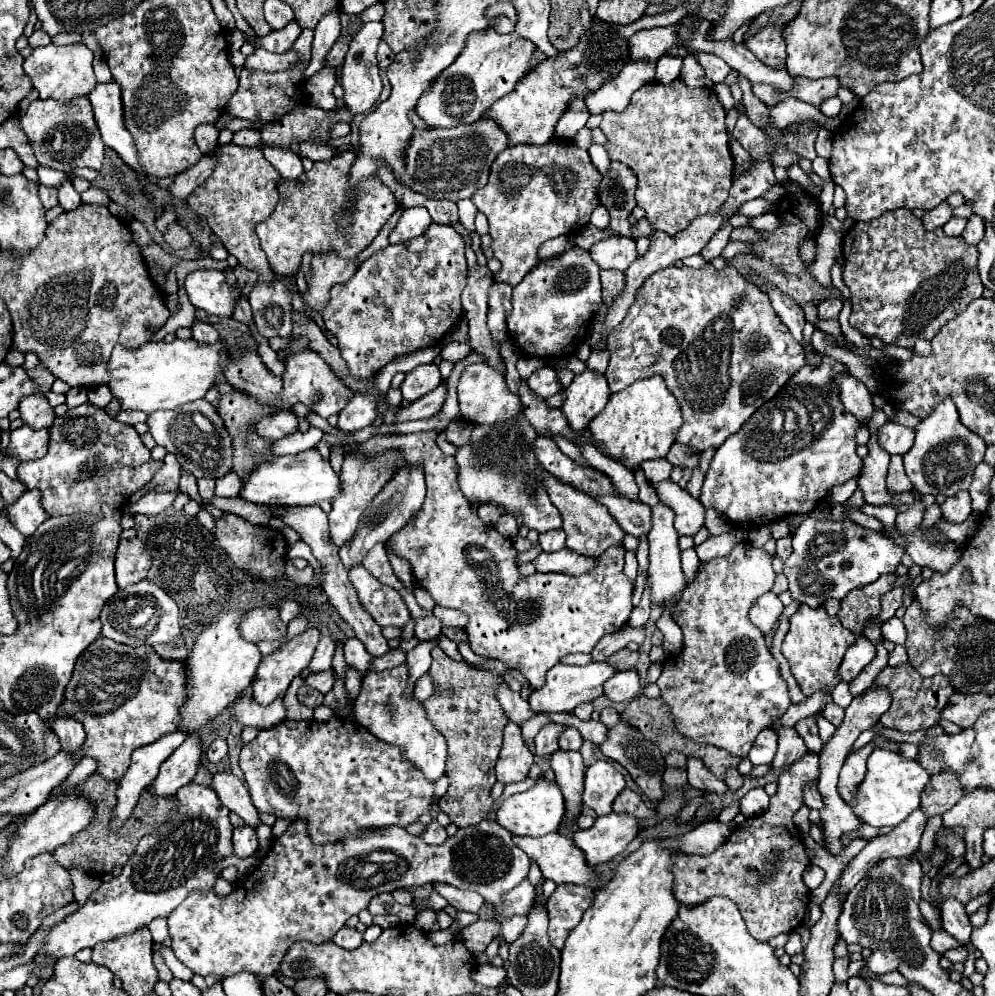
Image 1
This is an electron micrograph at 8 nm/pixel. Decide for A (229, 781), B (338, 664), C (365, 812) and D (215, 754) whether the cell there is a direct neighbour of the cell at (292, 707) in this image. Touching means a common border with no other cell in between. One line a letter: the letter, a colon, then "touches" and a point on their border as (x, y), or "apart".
A: apart
B: apart
C: touches (300, 719)
D: apart

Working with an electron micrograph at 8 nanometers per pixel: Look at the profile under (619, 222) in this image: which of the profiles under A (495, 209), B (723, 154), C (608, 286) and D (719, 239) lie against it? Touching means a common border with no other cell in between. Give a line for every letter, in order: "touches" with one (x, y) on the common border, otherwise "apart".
A: touches (596, 189)
B: touches (633, 173)
C: apart
D: apart

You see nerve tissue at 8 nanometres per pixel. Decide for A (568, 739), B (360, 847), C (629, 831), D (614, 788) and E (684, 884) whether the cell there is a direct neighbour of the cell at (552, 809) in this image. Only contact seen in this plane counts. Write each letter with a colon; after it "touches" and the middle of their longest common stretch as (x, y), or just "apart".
A: apart
B: touches (504, 828)
C: apart
D: apart
E: apart

